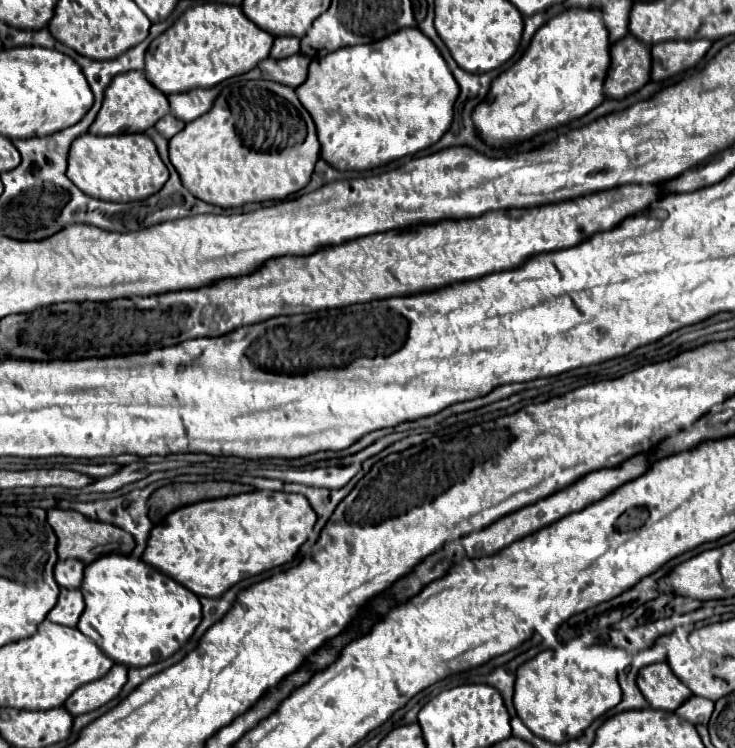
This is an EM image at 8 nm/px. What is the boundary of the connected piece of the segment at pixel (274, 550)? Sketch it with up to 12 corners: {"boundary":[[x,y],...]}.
{"boundary":[[255,490],[181,506],[143,562],[197,596],[291,562],[317,514]]}

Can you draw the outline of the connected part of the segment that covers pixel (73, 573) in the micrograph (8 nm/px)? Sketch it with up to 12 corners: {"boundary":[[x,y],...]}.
{"boundary":[[79,560],[55,564],[55,580],[63,588],[79,588],[85,564]]}

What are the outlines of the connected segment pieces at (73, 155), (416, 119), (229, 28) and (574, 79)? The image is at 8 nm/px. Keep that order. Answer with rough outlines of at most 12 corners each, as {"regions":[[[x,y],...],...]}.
{"regions":[[[147,134],[79,136],[67,178],[107,202],[169,178]],[[419,28],[313,60],[321,158],[369,170],[433,146],[459,96]],[[241,6],[189,8],[145,56],[165,94],[253,70],[273,36]],[[569,8],[493,80],[475,128],[493,146],[605,100],[609,32]]]}

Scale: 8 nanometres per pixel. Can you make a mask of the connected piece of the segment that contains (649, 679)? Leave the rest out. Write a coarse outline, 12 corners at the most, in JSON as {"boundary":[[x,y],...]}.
{"boundary":[[661,664],[645,666],[637,686],[651,708],[677,710],[691,690]]}

